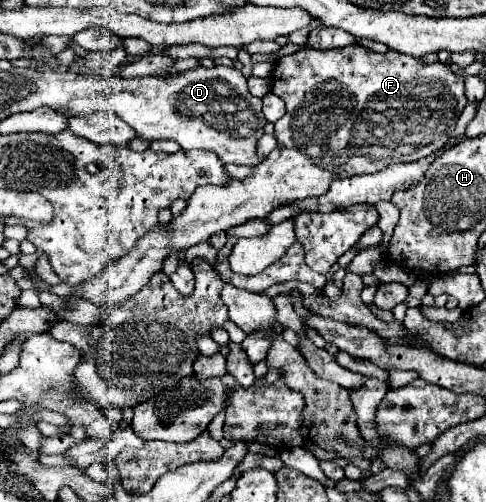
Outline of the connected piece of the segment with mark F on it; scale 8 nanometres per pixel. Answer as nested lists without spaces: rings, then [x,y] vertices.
[[[359,44],[330,50],[304,48],[280,58],[272,74],[272,92],[286,102],[286,114],[276,122],[274,134],[278,138],[278,148],[270,152],[268,160],[254,166],[250,176],[244,180],[230,180],[226,186],[200,186],[180,216],[174,216],[170,224],[160,224],[158,230],[142,236],[130,254],[106,266],[106,270],[96,274],[94,280],[78,284],[76,298],[88,300],[96,306],[120,306],[162,270],[162,262],[172,252],[178,254],[188,250],[190,246],[208,240],[212,234],[226,232],[228,228],[252,218],[266,218],[274,208],[288,206],[290,202],[318,198],[330,190],[334,178],[378,172],[394,162],[420,160],[446,144],[468,102],[464,94],[464,78],[458,78],[448,64],[440,60],[426,64],[422,58],[402,56],[392,50],[376,53]]]

